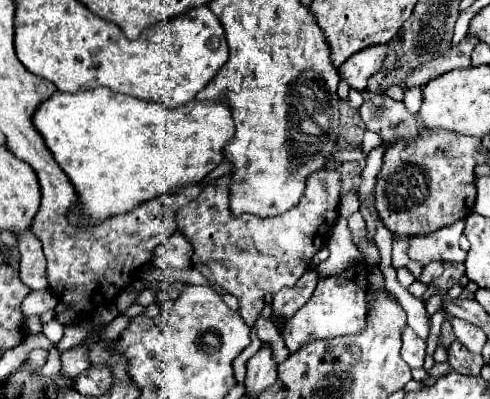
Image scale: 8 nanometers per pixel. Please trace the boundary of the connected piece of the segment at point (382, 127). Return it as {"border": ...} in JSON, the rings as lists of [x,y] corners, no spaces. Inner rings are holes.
{"border":[[[362,92],[362,96],[364,104],[360,106],[360,116],[368,130],[378,132],[384,142],[412,140],[420,132],[414,116],[402,102],[372,92]]]}

